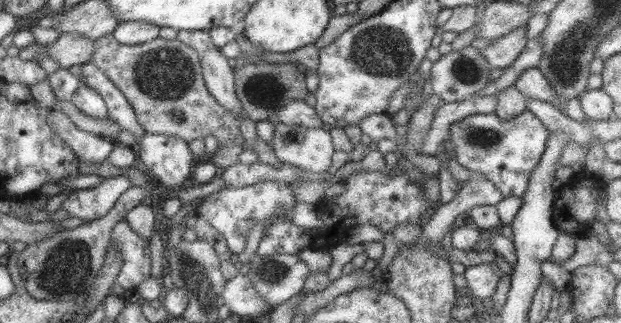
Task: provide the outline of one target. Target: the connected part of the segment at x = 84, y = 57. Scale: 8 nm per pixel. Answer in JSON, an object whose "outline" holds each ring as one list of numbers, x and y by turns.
{"outline":[[60,33,48,46,46,55,58,63,60,68,68,69,90,61,94,52,94,39,80,37,78,33]]}

